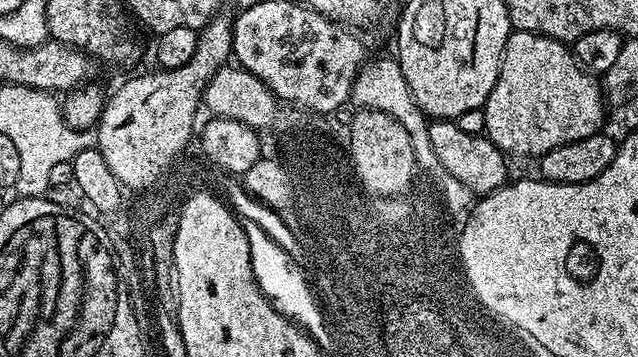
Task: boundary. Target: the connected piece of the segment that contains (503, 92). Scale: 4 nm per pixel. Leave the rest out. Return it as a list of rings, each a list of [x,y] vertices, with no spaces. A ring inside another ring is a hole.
[[[513,31],[501,58],[499,77],[487,97],[483,110],[484,134],[500,151],[505,152],[506,156],[540,157],[559,145],[567,145],[571,141],[598,134],[602,130],[601,122],[605,119],[607,104],[602,96],[602,84],[573,60],[572,50],[566,44],[530,31]]]

